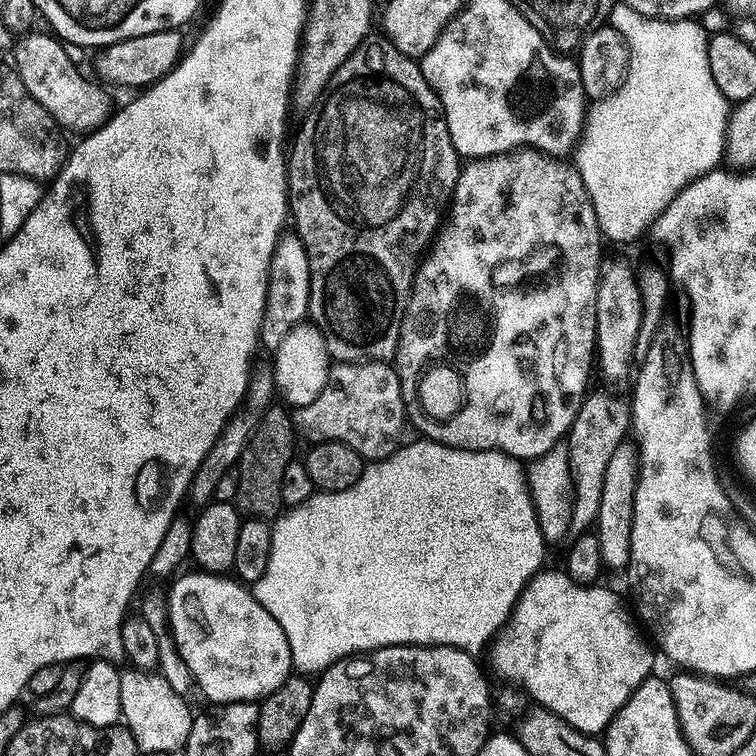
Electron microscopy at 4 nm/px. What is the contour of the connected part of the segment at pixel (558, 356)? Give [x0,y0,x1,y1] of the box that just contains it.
[394,158,602,462]

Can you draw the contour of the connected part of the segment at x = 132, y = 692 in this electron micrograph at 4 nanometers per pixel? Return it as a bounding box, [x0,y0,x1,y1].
[119,668,194,752]

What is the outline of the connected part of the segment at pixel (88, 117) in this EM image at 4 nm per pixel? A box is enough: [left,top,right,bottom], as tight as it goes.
[27,30,110,134]

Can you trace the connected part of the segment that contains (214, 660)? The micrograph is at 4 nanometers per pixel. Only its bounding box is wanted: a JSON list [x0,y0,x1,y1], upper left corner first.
[166,571,294,706]

